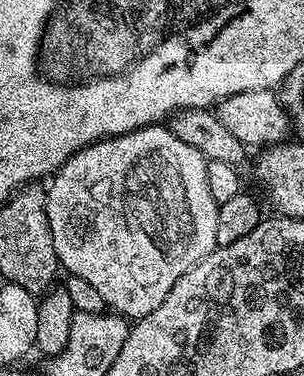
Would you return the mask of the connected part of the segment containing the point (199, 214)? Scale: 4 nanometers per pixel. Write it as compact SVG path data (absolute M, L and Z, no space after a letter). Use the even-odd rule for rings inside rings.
M163 123L150 124L147 128L139 128L124 136L98 140L83 148L81 152L75 152L61 168L56 169L50 180L52 185L49 183L46 188L48 225L61 269L65 273L82 278L85 282L90 282L90 286L94 286L94 290L98 290L98 294L102 294L105 305L113 313L119 314L129 321L141 320L143 316L150 314L150 310L158 310L158 306L162 306L166 294L170 294L174 282L178 282L178 278L182 278L182 274L186 274L186 270L190 270L198 262L202 262L202 258L206 258L218 246L216 235L218 234L220 205L214 202L214 198L210 198L210 189L206 183L207 165L208 160L202 153L194 150L194 146L186 146L186 142L182 142L182 138L178 138Z

